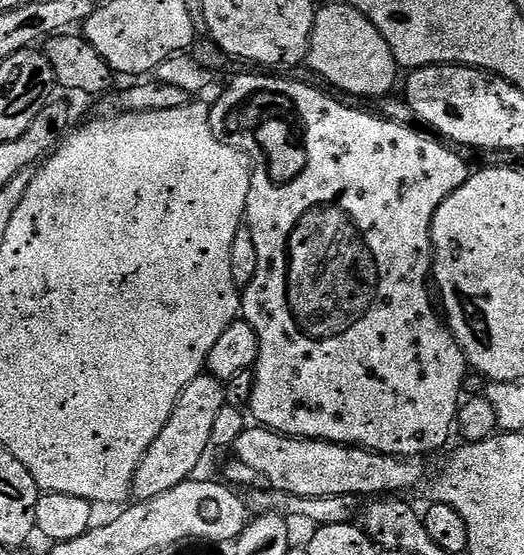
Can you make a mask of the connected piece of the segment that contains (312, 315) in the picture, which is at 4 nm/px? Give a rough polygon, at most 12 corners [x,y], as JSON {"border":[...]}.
{"border":[[288,76],[251,176],[252,421],[410,460],[465,353],[429,290],[452,145]]}

